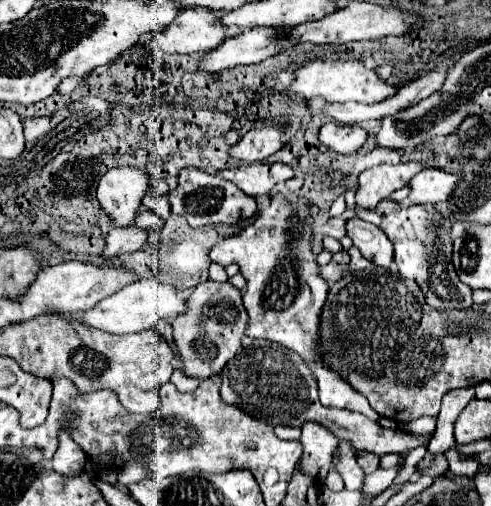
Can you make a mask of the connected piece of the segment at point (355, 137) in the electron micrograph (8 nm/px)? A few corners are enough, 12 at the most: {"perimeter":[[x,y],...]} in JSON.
{"perimeter":[[327,122],[319,142],[339,154],[357,152],[367,132],[357,124]]}

